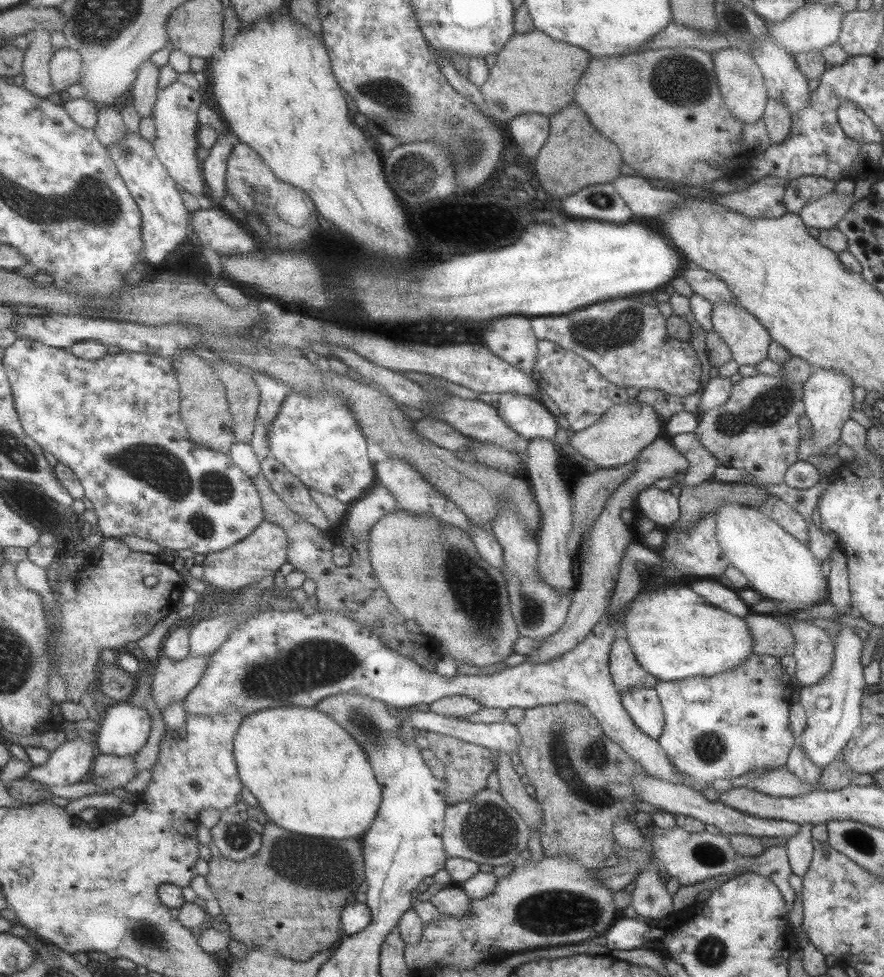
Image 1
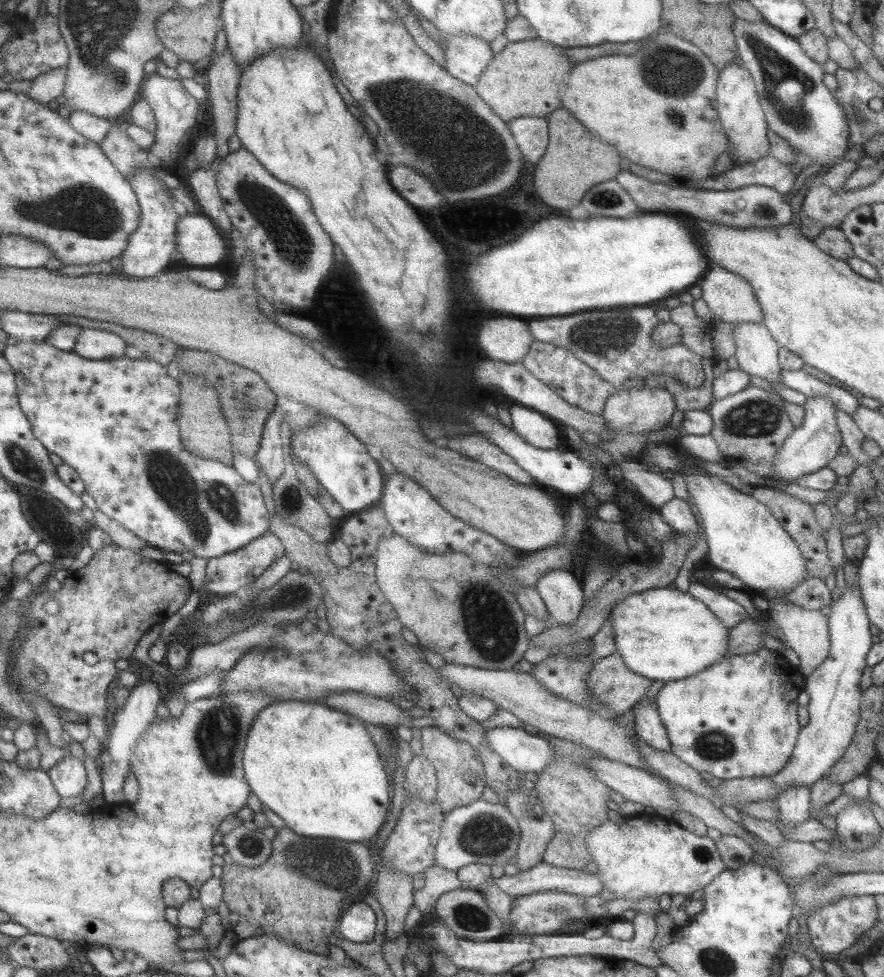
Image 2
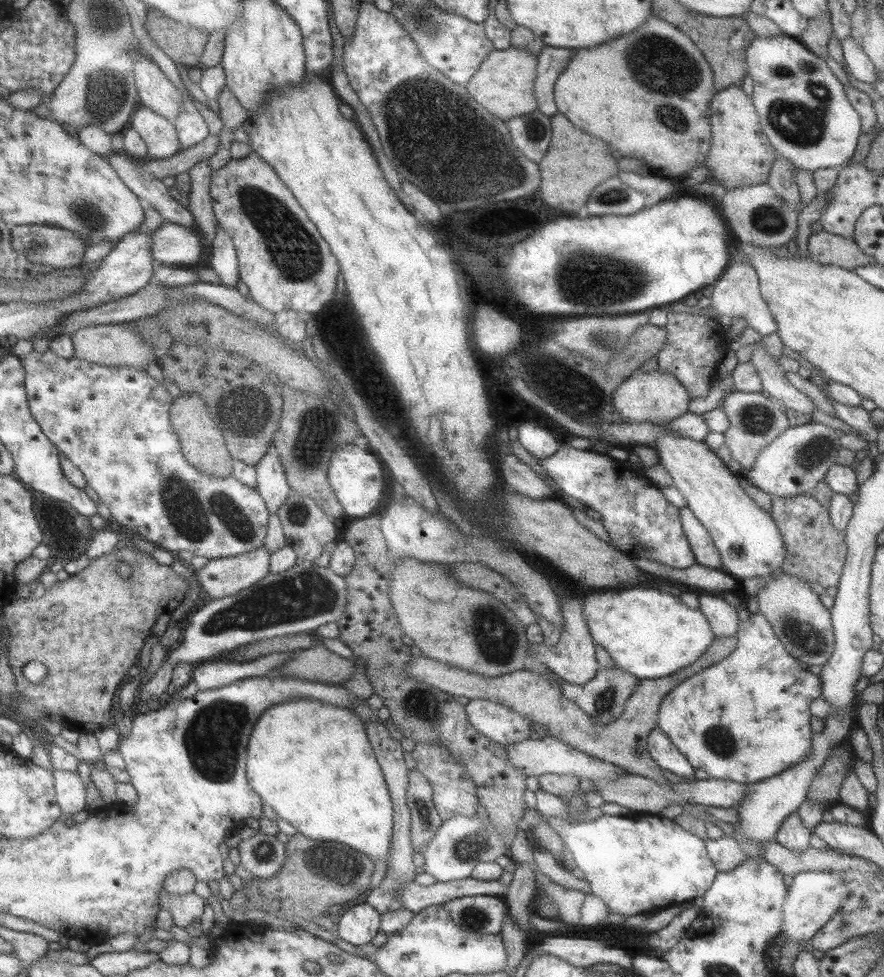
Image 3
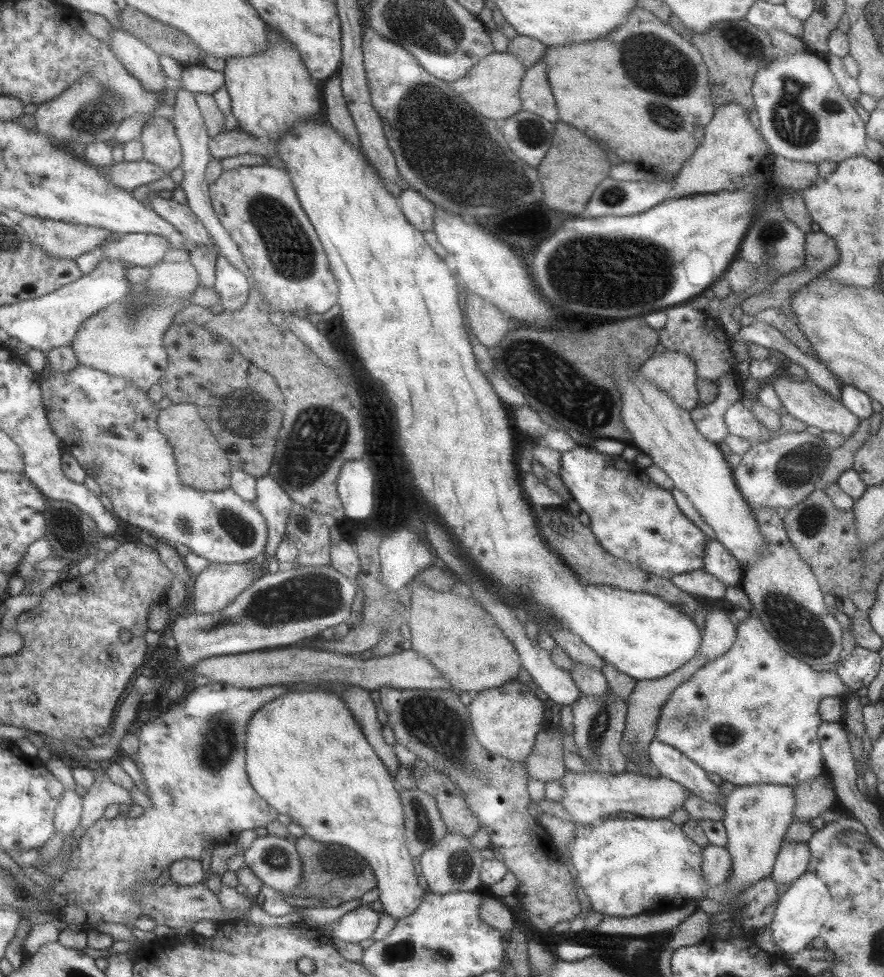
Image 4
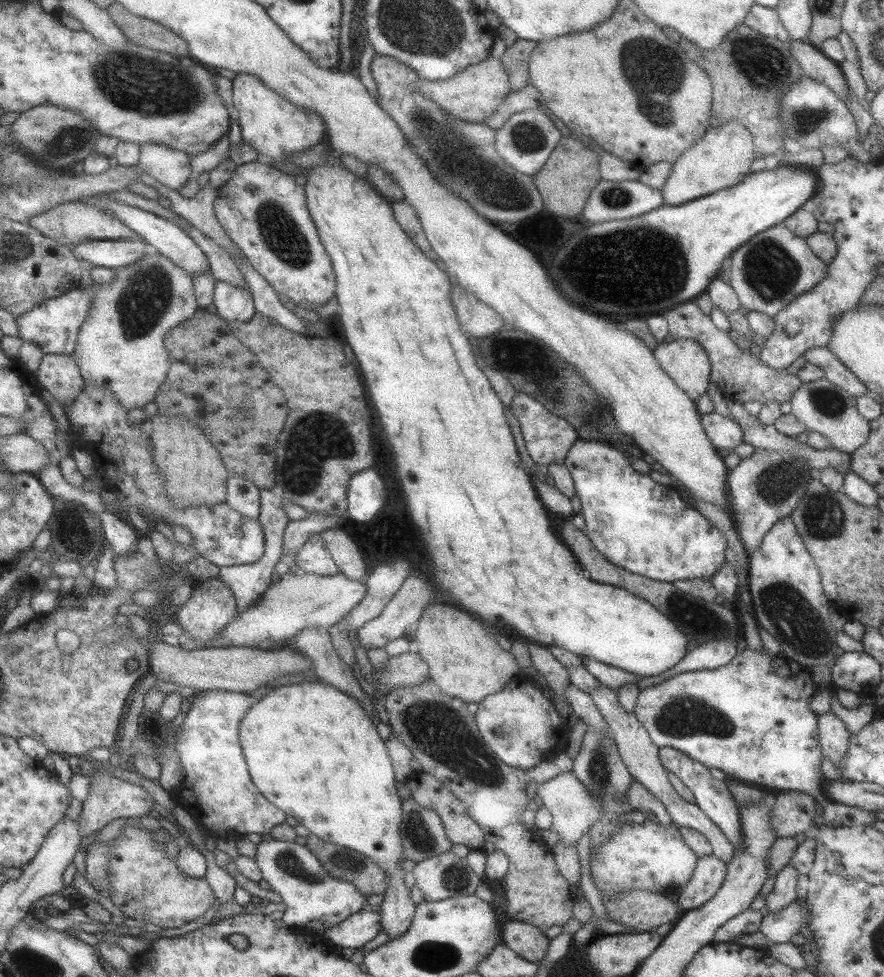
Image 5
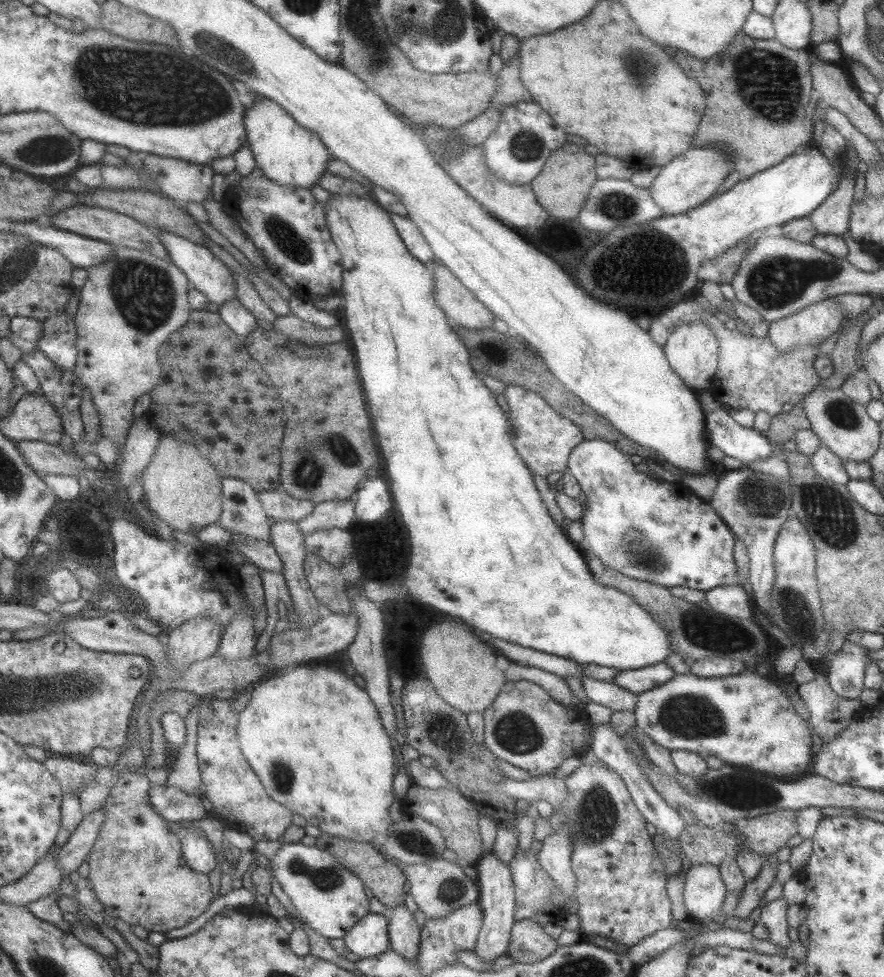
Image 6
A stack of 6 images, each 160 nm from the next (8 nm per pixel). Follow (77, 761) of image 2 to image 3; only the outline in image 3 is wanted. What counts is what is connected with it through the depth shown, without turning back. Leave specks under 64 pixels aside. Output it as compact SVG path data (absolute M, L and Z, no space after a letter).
M57 770L54 775L58 803L62 806L63 816L87 810L87 786L79 773Z

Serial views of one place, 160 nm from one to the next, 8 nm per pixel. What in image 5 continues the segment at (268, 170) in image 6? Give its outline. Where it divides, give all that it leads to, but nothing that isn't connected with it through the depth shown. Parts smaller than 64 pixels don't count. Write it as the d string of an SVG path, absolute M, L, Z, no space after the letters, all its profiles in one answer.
M235 74L232 80L235 122L240 127L242 141L247 141L259 154L267 157L269 164L287 160L283 156L315 146L322 140L324 124L317 113L300 109L283 96L269 90L259 78L251 74Z

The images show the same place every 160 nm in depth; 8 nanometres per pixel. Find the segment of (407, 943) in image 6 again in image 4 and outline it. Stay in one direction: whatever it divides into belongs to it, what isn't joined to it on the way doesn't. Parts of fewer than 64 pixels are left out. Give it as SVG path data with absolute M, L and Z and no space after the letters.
M290 691L287 694L282 694L277 698L263 704L253 716L249 719L248 727L246 730L245 739L245 770L248 776L250 785L254 791L261 796L261 798L274 808L279 814L285 814L291 819L291 823L299 825L304 830L304 834L313 840L319 842L333 842L336 845L346 846L354 850L357 854L363 857L367 864L372 868L375 884L378 890L378 901L383 905L383 912L389 914L395 920L403 918L411 914L426 894L430 890L425 887L424 889L417 883L414 866L411 863L412 856L408 853L407 845L405 844L404 837L404 821L402 815L402 804L398 795L399 788L395 786L392 776L387 772L387 769L382 765L381 760L376 757L375 752L366 738L363 736L358 722L354 716L349 712L343 700L339 699L337 694L325 692L294 692Z

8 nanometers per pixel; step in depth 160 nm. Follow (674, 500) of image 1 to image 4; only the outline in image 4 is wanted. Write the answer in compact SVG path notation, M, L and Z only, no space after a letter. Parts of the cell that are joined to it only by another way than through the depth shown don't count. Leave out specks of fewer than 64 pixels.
M707 538L703 550L703 568L705 572L723 582L726 587L738 587L743 569L737 565L735 558L715 538Z

